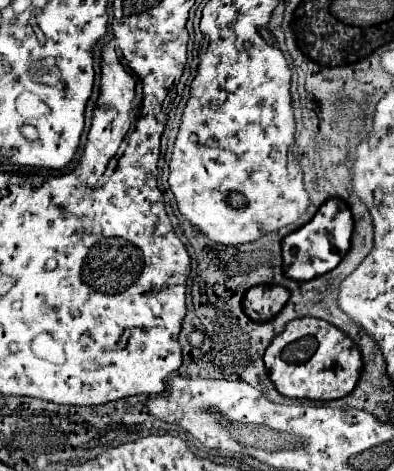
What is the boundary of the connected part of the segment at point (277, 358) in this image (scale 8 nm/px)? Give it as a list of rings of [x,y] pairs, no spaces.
[[[319,318],[291,320],[265,352],[265,368],[279,394],[305,400],[337,400],[355,388],[361,374],[359,348],[335,326]]]

